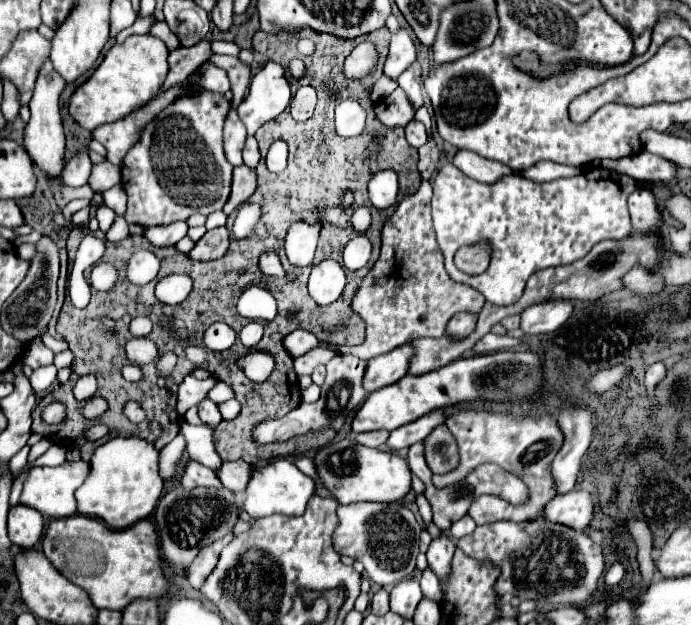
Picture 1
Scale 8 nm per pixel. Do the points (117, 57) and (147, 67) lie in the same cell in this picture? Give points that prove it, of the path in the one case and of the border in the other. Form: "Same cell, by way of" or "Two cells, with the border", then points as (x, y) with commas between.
Same cell, by way of (132, 59)

